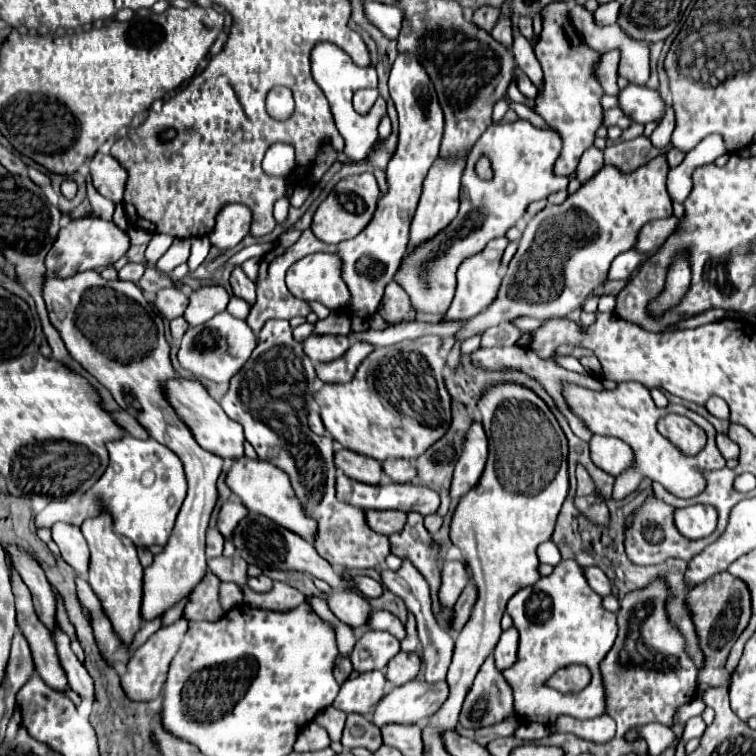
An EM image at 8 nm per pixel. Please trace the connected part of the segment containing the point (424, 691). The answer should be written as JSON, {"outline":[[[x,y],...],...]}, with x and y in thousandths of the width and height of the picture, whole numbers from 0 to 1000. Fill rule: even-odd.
{"outline":[[[544,899],[528,910],[517,910],[496,937],[491,955],[507,958],[557,958],[562,950],[575,944],[591,926],[591,902],[554,902]]]}

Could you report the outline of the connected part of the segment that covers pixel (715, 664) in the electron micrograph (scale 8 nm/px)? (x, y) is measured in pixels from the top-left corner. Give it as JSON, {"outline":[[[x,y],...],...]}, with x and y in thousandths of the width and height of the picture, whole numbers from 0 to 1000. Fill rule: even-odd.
{"outline":[[[951,757],[935,770],[919,775],[909,794],[906,794],[914,820],[919,825],[919,836],[925,841],[925,854],[933,868],[930,881],[925,884],[925,905],[938,905],[938,907],[964,907],[964,889],[959,886],[959,870],[975,847],[975,841],[983,836],[993,817],[993,791],[988,775],[967,762],[964,757]]]}

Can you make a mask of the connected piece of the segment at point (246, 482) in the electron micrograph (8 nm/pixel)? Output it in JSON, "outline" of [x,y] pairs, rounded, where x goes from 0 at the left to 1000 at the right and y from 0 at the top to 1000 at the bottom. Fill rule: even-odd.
{"outline":[[[321,603],[308,608],[308,616],[300,624],[300,643],[308,648],[308,653],[313,653],[321,661],[329,677],[348,680],[358,685],[366,696],[374,696],[396,706],[406,717],[417,717],[417,685],[406,685],[406,680],[401,680],[401,669],[396,669],[396,661],[390,659],[385,638],[374,622],[364,619],[351,608],[332,608]]]}

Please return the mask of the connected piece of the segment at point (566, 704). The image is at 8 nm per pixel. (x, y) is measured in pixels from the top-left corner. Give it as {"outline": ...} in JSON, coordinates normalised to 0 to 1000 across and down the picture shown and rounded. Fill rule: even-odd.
{"outline":[[[742,741],[731,757],[713,765],[710,772],[697,775],[676,791],[671,810],[679,817],[681,831],[687,831],[687,857],[684,876],[665,886],[665,897],[676,902],[681,944],[697,955],[731,958],[739,944],[753,944],[758,950],[790,950],[803,942],[803,921],[798,913],[798,897],[792,878],[808,860],[816,841],[813,812],[795,802],[795,788],[787,786],[763,743]],[[750,878],[776,878],[784,897],[782,905],[766,918],[742,918],[731,910],[718,907],[739,884]]]}

